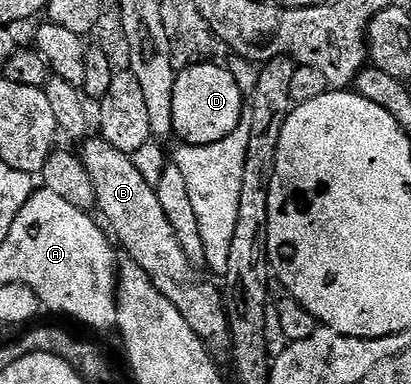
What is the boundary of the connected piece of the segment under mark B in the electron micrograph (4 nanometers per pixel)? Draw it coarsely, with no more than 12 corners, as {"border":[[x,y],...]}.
{"border":[[100,135],[80,146],[124,256],[206,343],[226,344],[222,290],[193,270],[156,188]]}

